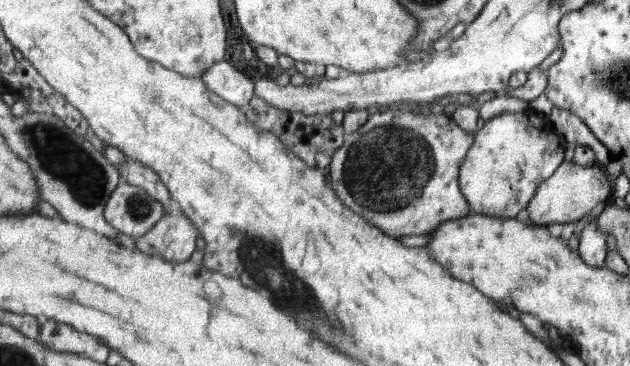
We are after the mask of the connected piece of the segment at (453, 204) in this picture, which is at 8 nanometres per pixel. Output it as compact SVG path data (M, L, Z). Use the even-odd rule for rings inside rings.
M393 108L394 116L388 124L364 124L361 128L347 137L342 148L336 149L335 156L332 157L330 164L330 182L335 194L344 200L346 206L352 206L352 210L356 210L358 214L362 214L371 225L379 227L384 234L391 235L397 239L400 236L412 236L412 234L426 234L431 233L432 230L438 228L444 222L456 220L456 218L467 217L471 214L471 204L468 202L466 196L463 194L462 188L459 186L460 169L463 166L464 160L467 158L467 153L470 152L471 146L475 142L474 135L470 135L464 131L462 127L455 121L452 116L443 115L418 115L411 113L403 108Z

